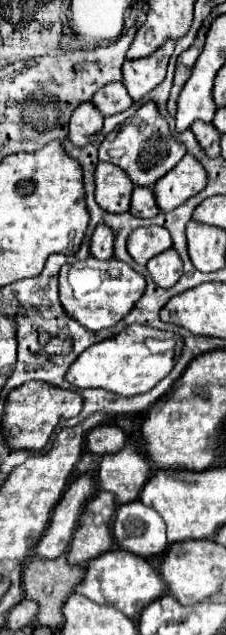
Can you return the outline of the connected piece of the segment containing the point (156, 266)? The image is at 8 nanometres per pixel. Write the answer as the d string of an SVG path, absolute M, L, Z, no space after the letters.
M170 248L168 252L152 258L146 264L146 268L150 272L150 278L160 288L172 288L178 282L178 278L182 276L182 260L180 260L180 256L176 254L174 248Z

